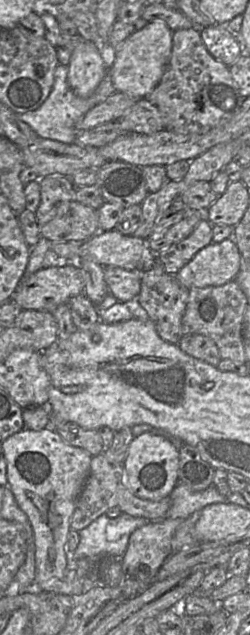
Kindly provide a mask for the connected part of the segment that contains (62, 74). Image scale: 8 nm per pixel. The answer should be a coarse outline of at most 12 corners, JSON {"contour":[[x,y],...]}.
{"contour":[[58,64],[51,92],[17,114],[41,138],[76,140],[76,123],[116,93],[111,68],[95,92],[79,97]]}

